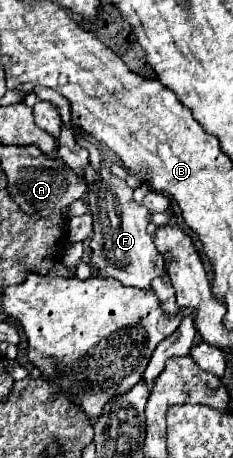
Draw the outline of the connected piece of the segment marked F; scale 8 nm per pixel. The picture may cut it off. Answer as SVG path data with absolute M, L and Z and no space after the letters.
M87 166L85 182L87 182L87 204L89 204L89 212L93 216L93 240L89 240L91 242L89 244L91 268L101 278L115 278L123 286L139 286L141 290L151 290L151 280L155 276L161 276L161 272L167 272L167 268L171 264L171 256L167 252L157 254L153 236L147 234L147 226L151 224L149 210L145 206L137 204L133 200L133 188L129 188L125 184L125 180L119 180L117 176L113 176L111 170L105 166L99 172L95 172L91 166Z

